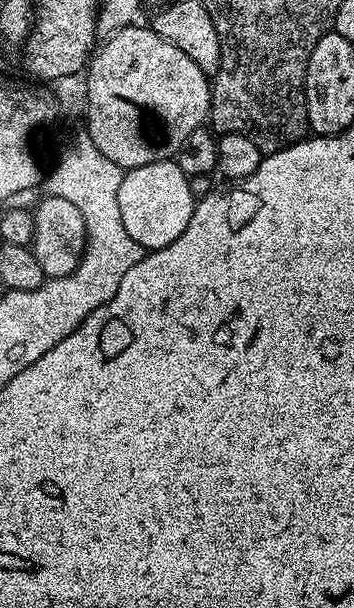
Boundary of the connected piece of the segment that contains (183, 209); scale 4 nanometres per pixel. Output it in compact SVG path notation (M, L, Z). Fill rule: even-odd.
M172 159L129 168L125 172L118 191L119 213L126 233L144 250L164 248L171 241L178 241L186 225L190 225L198 199L190 189L189 178Z

